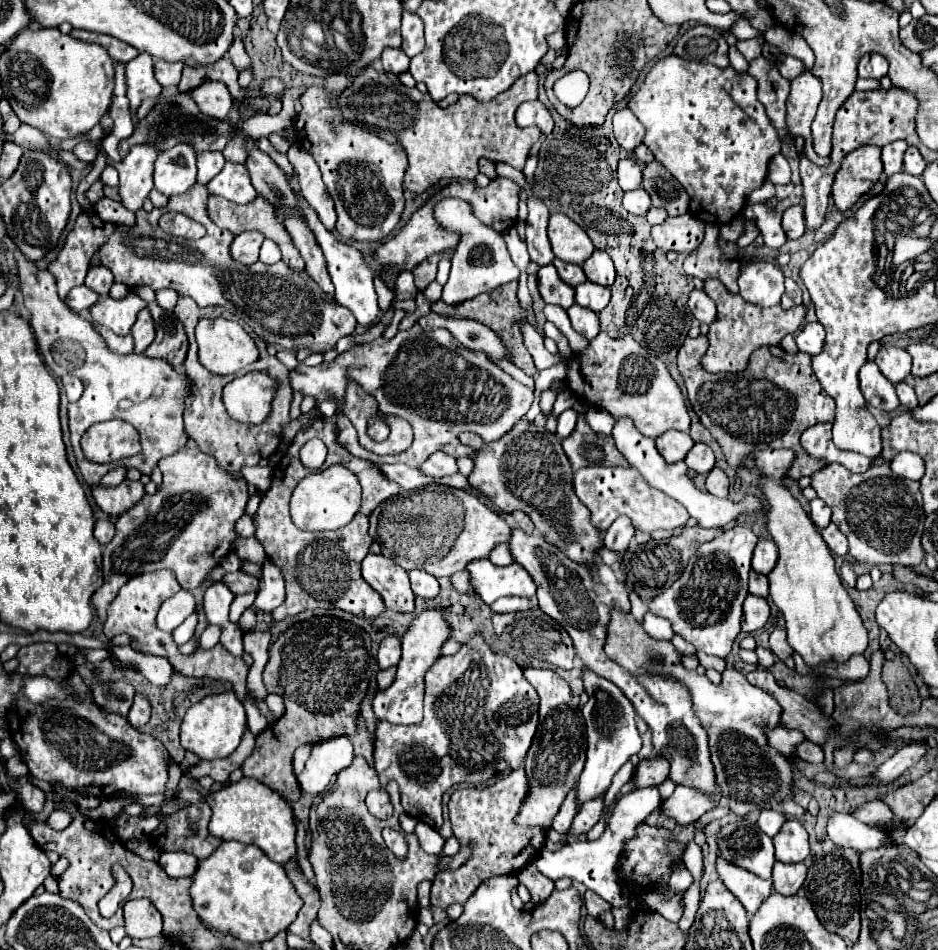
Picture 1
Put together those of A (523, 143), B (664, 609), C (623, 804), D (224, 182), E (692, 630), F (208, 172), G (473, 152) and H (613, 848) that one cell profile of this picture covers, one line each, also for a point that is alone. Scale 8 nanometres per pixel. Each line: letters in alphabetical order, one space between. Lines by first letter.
A G
B E
C H
D
F

